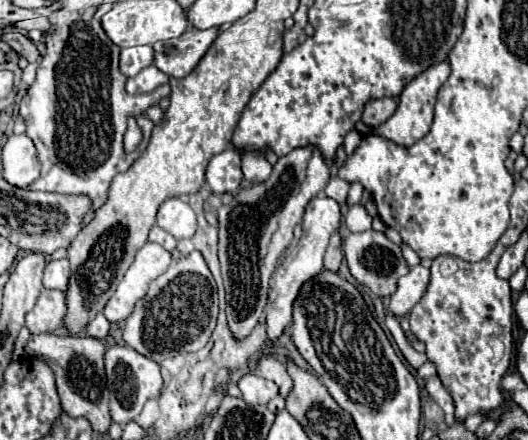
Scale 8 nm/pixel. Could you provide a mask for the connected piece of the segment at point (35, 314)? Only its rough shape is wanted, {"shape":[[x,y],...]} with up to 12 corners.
{"shape":[[41,290],[25,326],[31,334],[63,328],[65,294]]}

